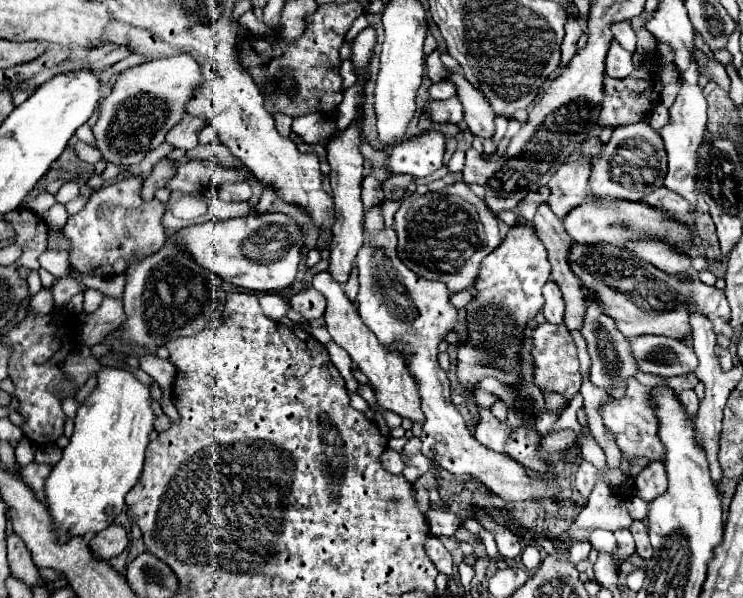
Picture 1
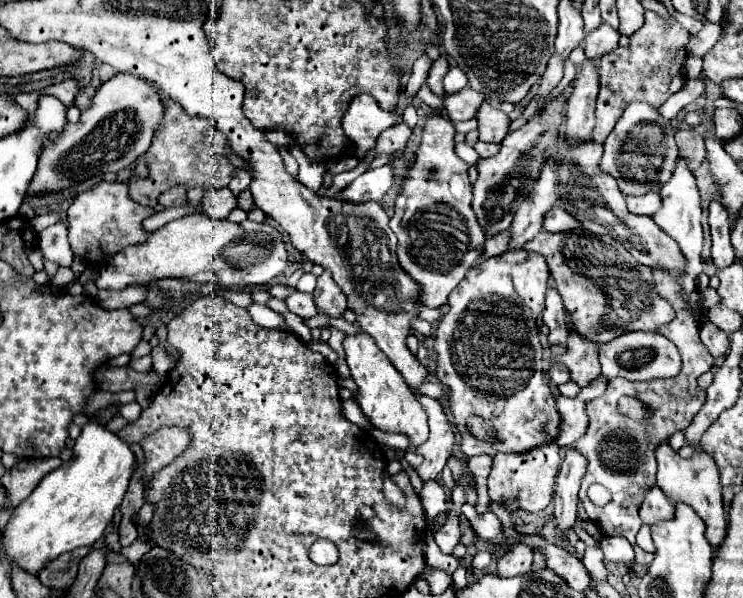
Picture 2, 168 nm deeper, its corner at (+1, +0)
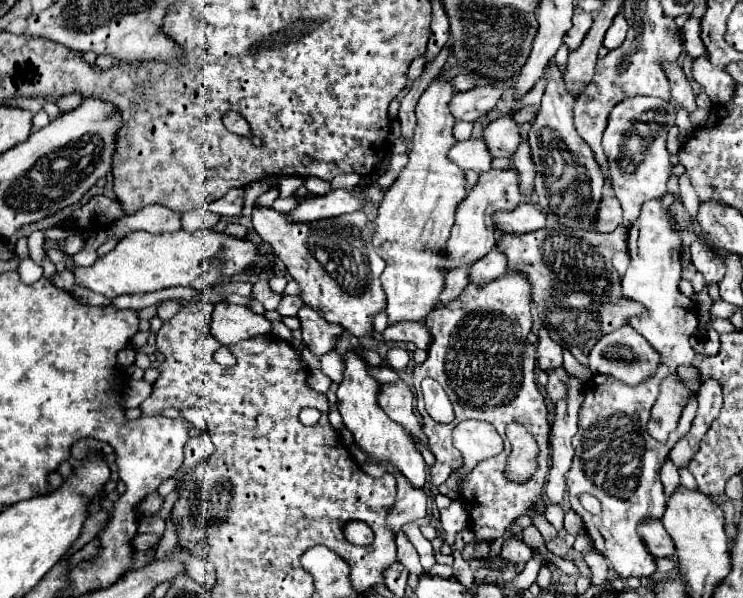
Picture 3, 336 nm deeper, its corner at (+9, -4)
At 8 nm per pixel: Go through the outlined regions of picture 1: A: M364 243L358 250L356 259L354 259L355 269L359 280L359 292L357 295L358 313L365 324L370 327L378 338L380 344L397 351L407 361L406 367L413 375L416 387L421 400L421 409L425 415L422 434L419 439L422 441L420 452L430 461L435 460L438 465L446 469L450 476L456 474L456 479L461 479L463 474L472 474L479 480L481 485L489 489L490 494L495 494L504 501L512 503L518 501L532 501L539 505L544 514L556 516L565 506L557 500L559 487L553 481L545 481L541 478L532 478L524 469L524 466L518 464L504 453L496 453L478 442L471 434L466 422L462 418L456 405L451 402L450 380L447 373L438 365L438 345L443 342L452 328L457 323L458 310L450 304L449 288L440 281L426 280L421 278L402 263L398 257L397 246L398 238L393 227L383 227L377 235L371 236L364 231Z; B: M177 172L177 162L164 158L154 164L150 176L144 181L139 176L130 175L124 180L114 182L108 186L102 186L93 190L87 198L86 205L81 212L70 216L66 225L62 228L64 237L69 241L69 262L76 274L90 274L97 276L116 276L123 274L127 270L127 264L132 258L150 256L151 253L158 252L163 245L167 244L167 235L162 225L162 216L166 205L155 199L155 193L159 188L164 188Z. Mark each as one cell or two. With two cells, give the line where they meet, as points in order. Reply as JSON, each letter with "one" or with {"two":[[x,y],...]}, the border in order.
{"A":"one","B":{"two":[[143,181],[139,194],[145,200],[154,199]]}}

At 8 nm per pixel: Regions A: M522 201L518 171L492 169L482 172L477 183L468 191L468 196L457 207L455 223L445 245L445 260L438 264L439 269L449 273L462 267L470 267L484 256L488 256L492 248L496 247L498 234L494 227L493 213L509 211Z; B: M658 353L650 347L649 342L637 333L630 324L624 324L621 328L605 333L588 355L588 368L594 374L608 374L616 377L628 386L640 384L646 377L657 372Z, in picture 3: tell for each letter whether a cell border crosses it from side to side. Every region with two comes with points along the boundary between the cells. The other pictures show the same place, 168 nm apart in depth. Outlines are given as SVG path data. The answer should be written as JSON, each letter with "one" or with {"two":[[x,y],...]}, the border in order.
{"A":"one","B":"one"}

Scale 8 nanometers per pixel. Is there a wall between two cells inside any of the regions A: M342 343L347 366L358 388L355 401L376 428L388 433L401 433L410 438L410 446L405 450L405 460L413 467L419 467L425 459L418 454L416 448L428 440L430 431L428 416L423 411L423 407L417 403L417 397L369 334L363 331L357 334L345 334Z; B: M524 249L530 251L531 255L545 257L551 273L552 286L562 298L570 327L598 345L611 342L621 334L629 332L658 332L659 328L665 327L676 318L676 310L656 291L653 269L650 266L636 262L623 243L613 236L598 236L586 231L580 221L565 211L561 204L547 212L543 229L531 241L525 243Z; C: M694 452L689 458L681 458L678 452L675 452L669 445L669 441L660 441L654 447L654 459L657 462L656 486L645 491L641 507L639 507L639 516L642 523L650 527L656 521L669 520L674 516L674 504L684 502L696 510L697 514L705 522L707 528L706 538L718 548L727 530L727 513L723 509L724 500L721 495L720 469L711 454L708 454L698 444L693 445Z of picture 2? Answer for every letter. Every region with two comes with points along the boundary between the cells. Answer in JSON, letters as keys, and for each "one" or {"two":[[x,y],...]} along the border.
{"A":"one","B":{"two":[[581,227],[574,230],[557,232],[543,229]]},"C":{"two":[[656,486],[665,495],[673,505]]}}

